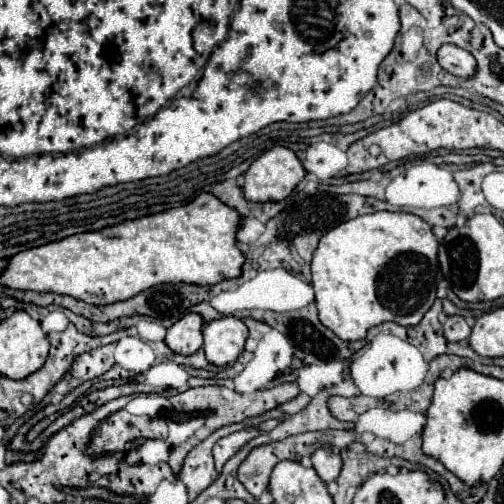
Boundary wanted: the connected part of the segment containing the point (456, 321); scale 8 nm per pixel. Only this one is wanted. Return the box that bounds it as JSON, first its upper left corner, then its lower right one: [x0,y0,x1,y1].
[444,316,470,342]

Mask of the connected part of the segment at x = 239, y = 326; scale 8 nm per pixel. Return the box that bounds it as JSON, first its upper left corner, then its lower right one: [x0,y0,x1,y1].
[204,316,246,364]

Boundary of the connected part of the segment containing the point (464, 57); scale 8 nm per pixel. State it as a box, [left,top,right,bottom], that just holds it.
[438,44,476,78]

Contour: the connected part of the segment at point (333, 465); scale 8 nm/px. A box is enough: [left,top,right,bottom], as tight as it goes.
[312,448,342,484]

